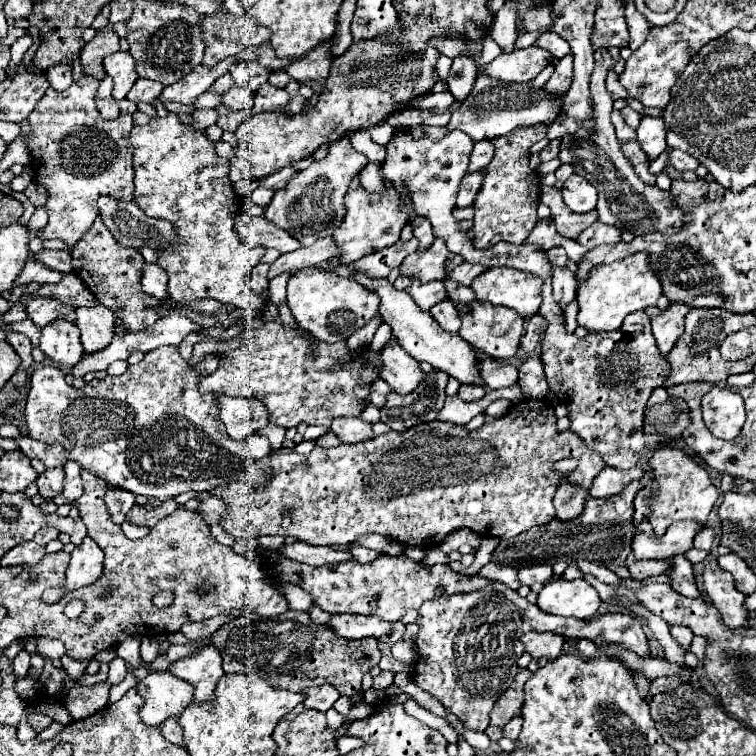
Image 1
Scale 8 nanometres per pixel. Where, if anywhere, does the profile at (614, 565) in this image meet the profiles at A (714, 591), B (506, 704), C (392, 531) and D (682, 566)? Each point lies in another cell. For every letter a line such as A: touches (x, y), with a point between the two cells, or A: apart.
A: apart
B: apart
C: touches (527, 529)
D: apart

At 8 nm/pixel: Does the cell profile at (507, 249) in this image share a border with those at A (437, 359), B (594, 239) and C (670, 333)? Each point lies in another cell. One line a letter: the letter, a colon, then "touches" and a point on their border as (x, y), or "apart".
A: apart
B: apart
C: touches (654, 339)

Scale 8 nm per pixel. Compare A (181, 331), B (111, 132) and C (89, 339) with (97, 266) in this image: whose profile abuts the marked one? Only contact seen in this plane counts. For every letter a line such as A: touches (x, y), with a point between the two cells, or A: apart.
A: touches (143, 329)
B: touches (84, 232)
C: touches (107, 306)

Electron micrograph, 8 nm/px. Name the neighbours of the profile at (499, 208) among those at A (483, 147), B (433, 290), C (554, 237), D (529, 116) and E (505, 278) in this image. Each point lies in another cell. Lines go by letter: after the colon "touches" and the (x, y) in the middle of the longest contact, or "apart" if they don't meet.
A: touches (493, 153)
B: apart
C: touches (531, 230)
D: touches (519, 127)
E: apart

